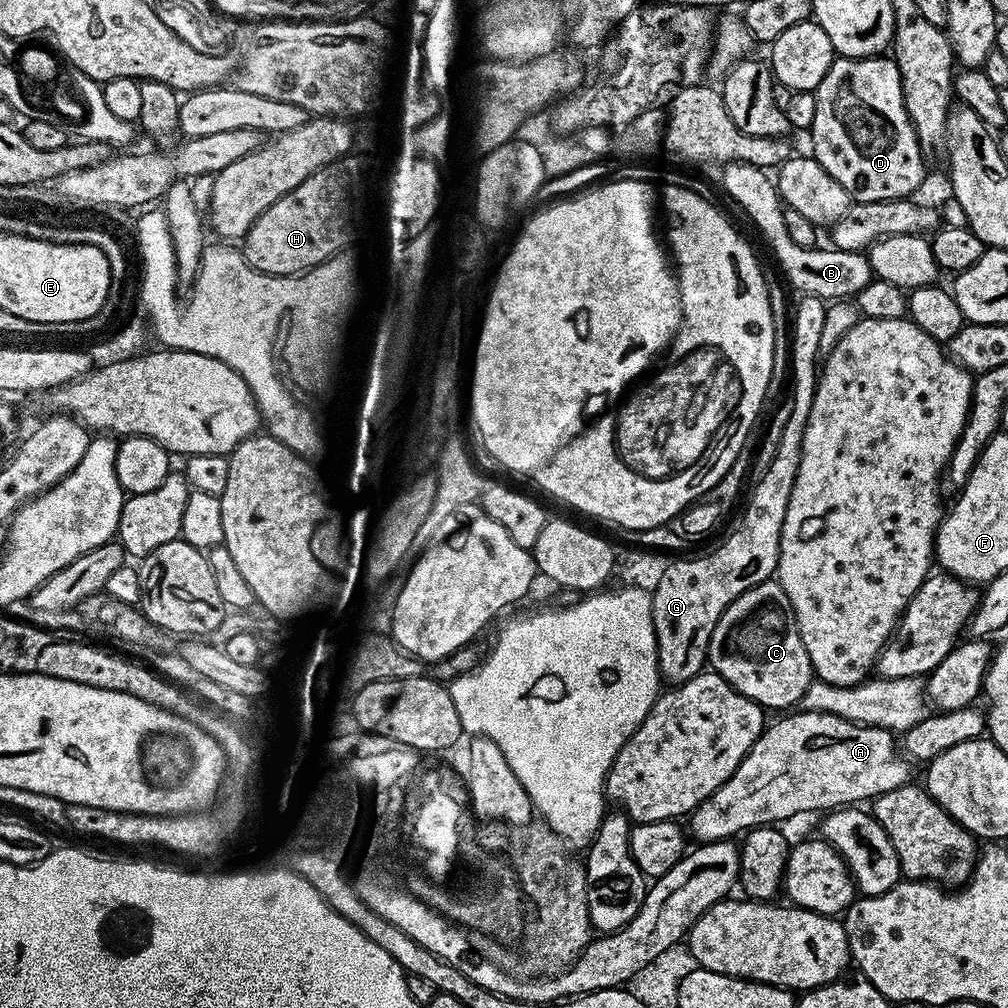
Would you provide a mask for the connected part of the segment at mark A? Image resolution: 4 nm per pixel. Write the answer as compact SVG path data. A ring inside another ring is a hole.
M796 710L791 714L784 714L781 720L776 720L767 725L764 733L754 742L754 746L750 746L750 750L746 754L746 758L742 758L742 762L738 766L738 770L734 770L734 774L730 774L730 778L726 782L722 782L722 786L718 786L718 790L714 790L714 794L710 794L710 798L706 798L698 807L691 812L686 820L686 828L696 842L700 844L712 844L715 840L732 840L741 834L761 826L776 826L781 822L779 820L788 820L791 816L796 816L799 812L820 812L827 813L829 810L835 810L845 806L856 806L860 800L875 801L876 797L886 794L890 790L898 790L904 784L909 783L913 779L909 761L892 745L894 739L893 733L887 728L879 728L878 726L870 726L869 724L855 724L841 716L834 714L826 714L825 712L805 712Z

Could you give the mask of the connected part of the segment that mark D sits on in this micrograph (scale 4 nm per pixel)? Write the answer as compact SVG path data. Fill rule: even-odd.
M884 54L833 59L815 94L818 110L810 129L810 152L822 170L857 204L911 197L924 180L926 161L906 110L895 59Z

